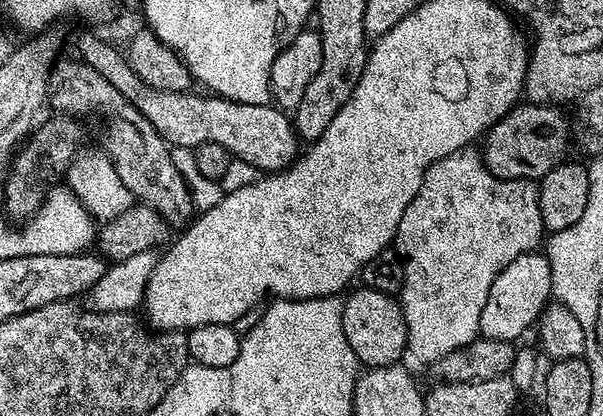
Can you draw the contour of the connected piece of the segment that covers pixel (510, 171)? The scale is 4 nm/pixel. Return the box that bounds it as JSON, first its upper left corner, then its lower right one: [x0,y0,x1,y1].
[481,105,567,181]

